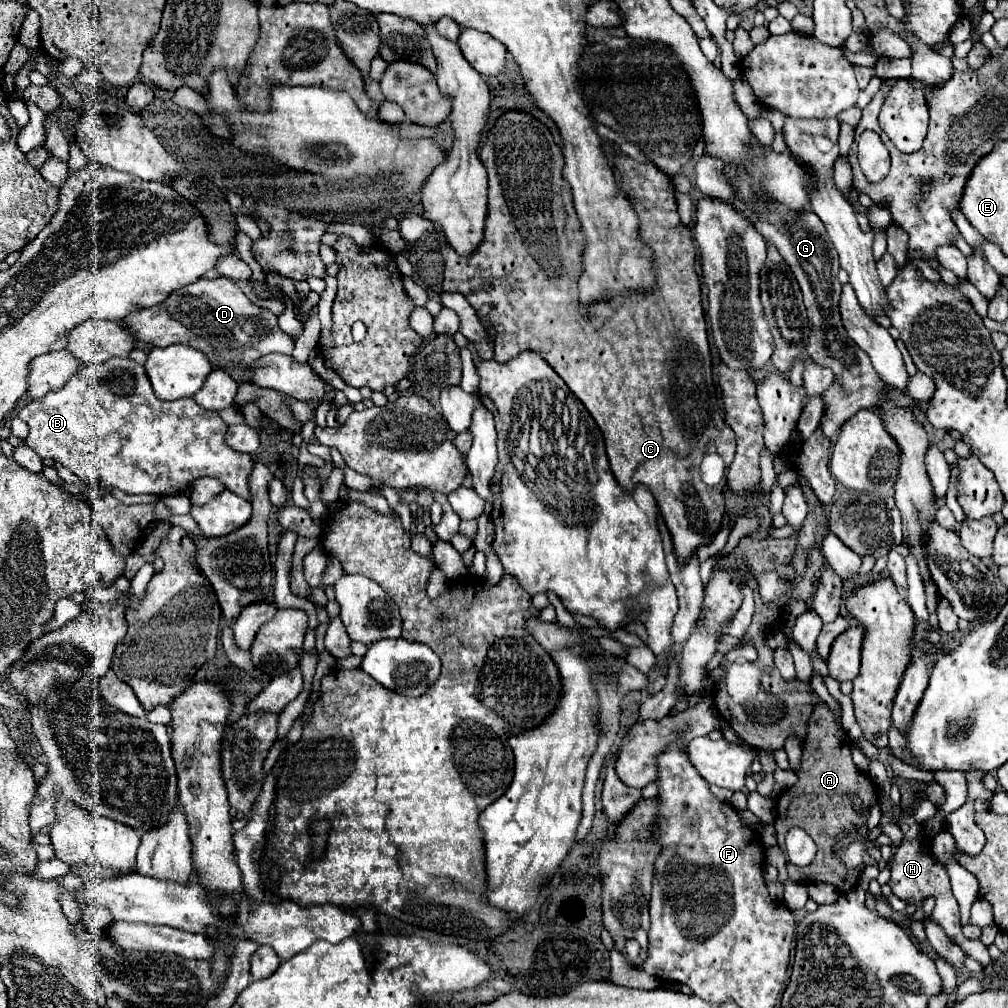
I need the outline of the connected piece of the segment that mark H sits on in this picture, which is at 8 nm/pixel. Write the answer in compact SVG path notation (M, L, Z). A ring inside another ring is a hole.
M896 776L894 778L894 784L900 788L900 794L902 794L902 800L900 800L900 818L898 818L898 826L904 834L902 838L902 844L896 846L896 854L892 856L892 862L890 862L890 870L892 870L892 876L890 876L890 882L888 886L892 888L892 894L896 894L898 898L902 898L904 902L908 904L914 904L918 906L920 902L924 902L926 898L934 898L936 900L936 906L930 914L930 918L946 932L948 938L952 938L964 952L966 956L978 960L982 966L988 966L992 962L990 954L988 954L988 948L982 944L982 942L976 942L976 940L968 940L964 934L962 934L962 924L960 924L960 906L956 902L956 898L952 896L952 888L950 888L950 880L948 880L948 872L946 868L934 860L932 854L928 854L928 844L930 840L924 838L924 826L920 822L916 822L914 818L914 810L916 810L916 804L920 800L926 800L926 784L924 782L918 782L918 780L906 780L906 778L900 778Z

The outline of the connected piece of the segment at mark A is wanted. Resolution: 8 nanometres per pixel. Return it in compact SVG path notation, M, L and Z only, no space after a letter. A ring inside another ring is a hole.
M818 702L814 706L808 736L802 746L802 762L796 770L798 782L784 790L776 800L776 838L778 846L784 850L784 836L790 826L798 826L812 836L816 842L816 858L808 866L794 866L786 862L788 878L794 882L810 884L810 882L826 882L836 886L840 892L848 892L856 886L862 866L868 862L868 828L866 820L858 816L852 808L852 796L860 796L866 806L872 806L878 798L876 784L856 768L850 756L850 740L842 730L842 724L836 722L834 712L826 702Z

